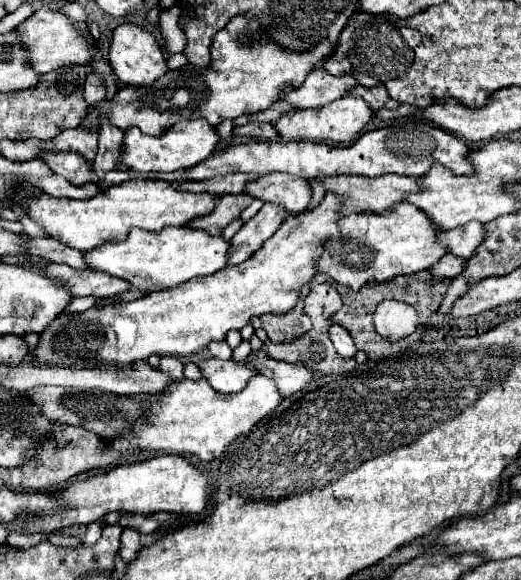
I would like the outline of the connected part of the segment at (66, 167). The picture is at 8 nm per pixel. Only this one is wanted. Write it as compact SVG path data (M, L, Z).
M75 151L63 153L43 153L43 161L57 173L63 175L73 185L85 185L91 181L91 165L89 161Z

